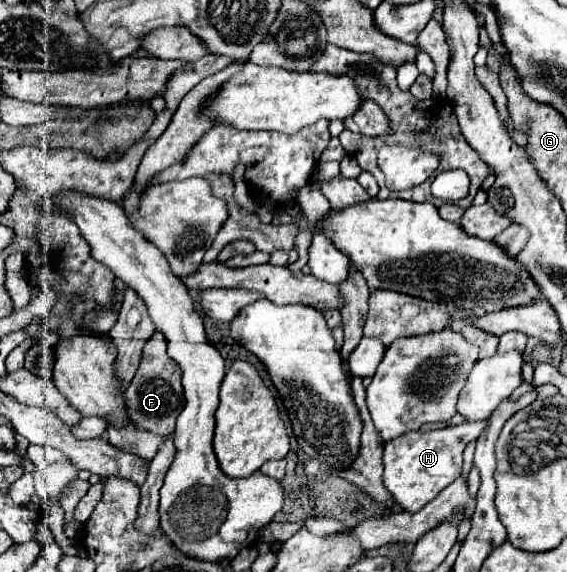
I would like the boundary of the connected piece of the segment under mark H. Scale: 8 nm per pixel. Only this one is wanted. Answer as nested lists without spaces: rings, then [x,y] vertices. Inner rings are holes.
[[[460,423],[456,427],[442,427],[428,433],[412,431],[384,445],[384,487],[390,491],[394,501],[408,513],[420,511],[430,503],[442,489],[460,477],[462,453],[466,445],[478,439],[484,431],[484,423]]]

